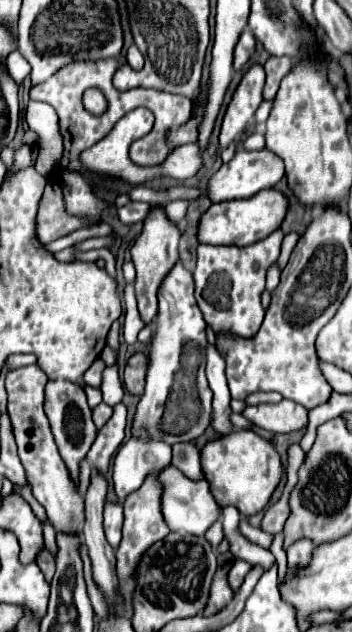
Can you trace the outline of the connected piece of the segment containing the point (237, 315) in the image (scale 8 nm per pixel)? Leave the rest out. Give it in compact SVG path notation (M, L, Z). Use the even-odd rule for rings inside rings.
M274 230L266 238L244 248L208 244L198 246L198 264L194 270L196 300L206 324L210 324L214 332L234 332L242 338L252 338L258 332L264 320L260 294L264 292L266 270L278 260L282 238L282 230Z

